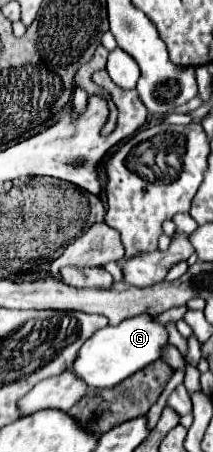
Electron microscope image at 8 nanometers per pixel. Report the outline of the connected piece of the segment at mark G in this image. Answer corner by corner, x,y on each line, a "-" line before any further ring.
143,313
129,317
119,325
107,325
97,331
79,351
79,357
73,363
73,371
85,379
89,387
113,387
131,377
133,373
145,369
153,361
161,359
163,349
169,345
167,329
163,323
155,321
153,315

